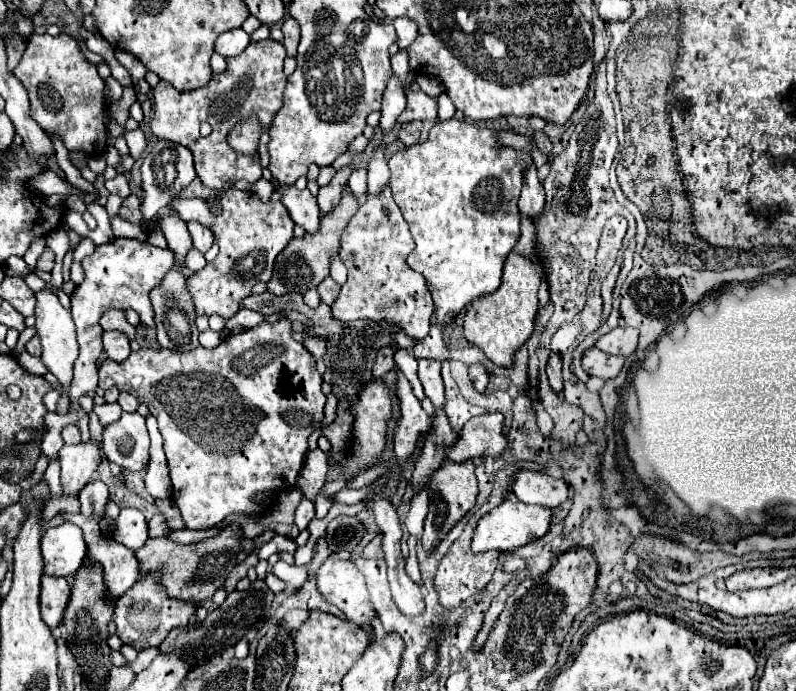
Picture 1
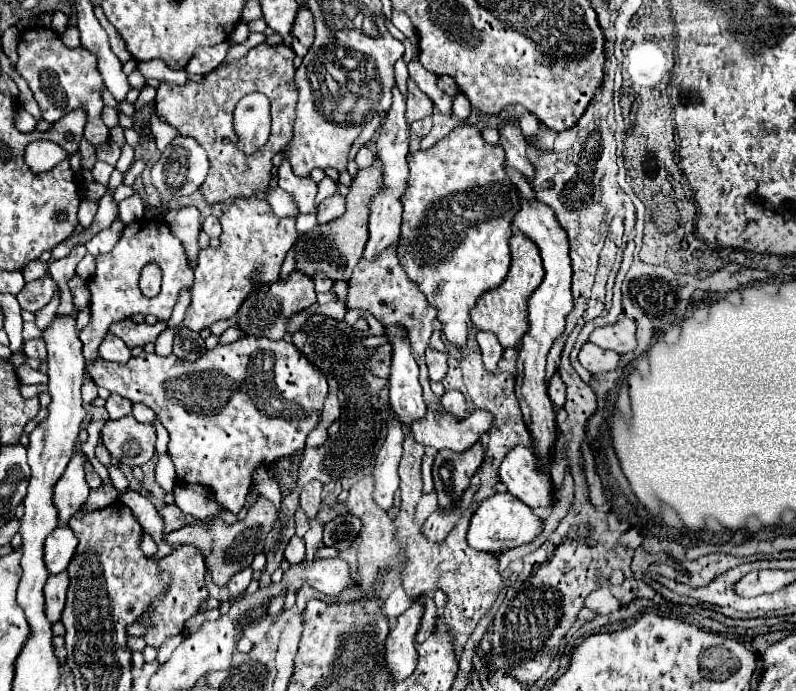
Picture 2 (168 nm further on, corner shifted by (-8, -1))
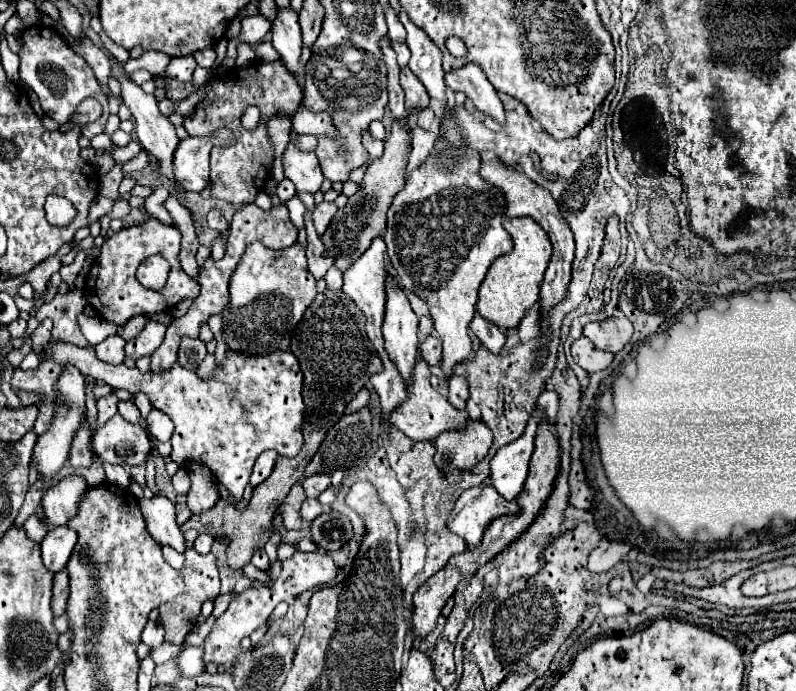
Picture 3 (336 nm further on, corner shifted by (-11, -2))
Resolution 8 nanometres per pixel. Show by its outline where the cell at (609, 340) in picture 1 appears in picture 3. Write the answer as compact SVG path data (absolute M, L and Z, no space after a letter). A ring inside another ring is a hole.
M622 314L584 326L584 336L590 338L598 350L606 350L612 354L620 352L630 342L632 332L632 322Z

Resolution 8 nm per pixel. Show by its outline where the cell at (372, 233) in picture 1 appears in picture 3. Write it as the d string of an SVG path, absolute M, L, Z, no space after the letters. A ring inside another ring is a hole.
M420 356L416 370L414 370L414 384L408 388L408 400L400 404L400 408L394 410L394 414L390 416L390 424L398 430L402 430L408 438L418 440L418 442L430 442L436 440L436 436L440 436L442 432L450 432L450 430L460 430L464 428L464 424L468 424L470 416L466 410L456 410L452 404L448 404L448 400L430 386L430 368L424 362L424 358Z

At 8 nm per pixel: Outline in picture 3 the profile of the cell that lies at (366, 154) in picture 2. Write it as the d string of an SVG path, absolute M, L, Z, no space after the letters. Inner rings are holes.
M364 132L362 144L364 144L364 148L370 152L370 160L376 160L376 158L382 156L382 148L384 148L384 142L382 142L382 140L372 140L372 138L368 136L368 132Z

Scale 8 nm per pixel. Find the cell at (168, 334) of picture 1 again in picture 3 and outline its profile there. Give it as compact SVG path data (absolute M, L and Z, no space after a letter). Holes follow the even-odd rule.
M184 338L178 350L178 364L184 368L198 368L206 356L206 344L202 340Z

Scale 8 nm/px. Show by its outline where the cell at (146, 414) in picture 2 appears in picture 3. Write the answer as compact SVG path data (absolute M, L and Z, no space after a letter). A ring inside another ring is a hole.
M152 408L150 414L148 414L148 418L146 418L146 430L148 430L148 434L150 434L154 440L158 440L158 442L168 442L170 436L172 436L174 424L172 424L172 420L170 420L164 412Z

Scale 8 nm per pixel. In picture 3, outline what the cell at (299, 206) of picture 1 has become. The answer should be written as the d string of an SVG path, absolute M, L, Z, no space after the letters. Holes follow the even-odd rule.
M292 132L292 140L284 152L284 176L288 180L294 182L296 192L308 192L308 194L316 194L322 186L324 174L320 170L318 158L314 152L302 152L294 146L294 132Z

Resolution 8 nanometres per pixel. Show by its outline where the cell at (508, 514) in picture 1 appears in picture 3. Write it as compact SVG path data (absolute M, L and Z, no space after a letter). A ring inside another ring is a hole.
M492 486L468 488L456 500L456 506L448 518L448 528L462 536L468 546L478 546L492 520L518 512L520 506L504 500L504 496L500 496Z

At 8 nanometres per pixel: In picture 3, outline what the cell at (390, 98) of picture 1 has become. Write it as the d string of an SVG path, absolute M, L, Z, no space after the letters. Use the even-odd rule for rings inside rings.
M392 42L392 48L394 48L396 56L398 56L398 66L400 66L400 68L408 66L408 60L410 60L410 50L408 50L408 46L406 46L406 44L400 44L400 42Z

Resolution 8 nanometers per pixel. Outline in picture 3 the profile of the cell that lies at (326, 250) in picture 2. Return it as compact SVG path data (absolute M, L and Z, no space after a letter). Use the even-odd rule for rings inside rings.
M392 128L390 136L384 142L384 154L382 158L370 162L364 180L360 184L360 190L348 198L348 204L336 212L332 218L328 230L322 236L322 244L326 248L326 256L334 258L334 266L344 272L348 266L358 260L368 246L372 244L372 238L380 236L386 230L386 212L392 204L394 194L404 186L404 168L406 158L410 152L410 136L402 128Z

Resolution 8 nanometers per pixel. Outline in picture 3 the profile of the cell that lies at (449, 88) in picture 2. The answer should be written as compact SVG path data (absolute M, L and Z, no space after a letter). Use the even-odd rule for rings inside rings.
M466 64L458 70L448 72L444 76L444 80L446 80L448 88L452 88L454 92L466 94L482 114L494 118L500 126L504 126L504 118L506 118L504 106L498 98L498 92L488 82L488 78L480 66Z

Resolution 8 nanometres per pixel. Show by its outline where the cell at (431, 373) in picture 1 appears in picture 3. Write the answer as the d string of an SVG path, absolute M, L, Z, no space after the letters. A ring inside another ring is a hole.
M428 336L422 340L420 344L420 354L424 356L424 360L430 366L438 366L440 364L440 356L442 356L442 344L438 336Z

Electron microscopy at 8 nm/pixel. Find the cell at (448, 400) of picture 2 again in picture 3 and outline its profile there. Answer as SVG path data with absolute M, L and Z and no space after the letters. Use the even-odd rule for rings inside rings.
M452 376L448 380L448 402L458 408L464 410L466 408L466 400L468 400L468 382L462 376Z

